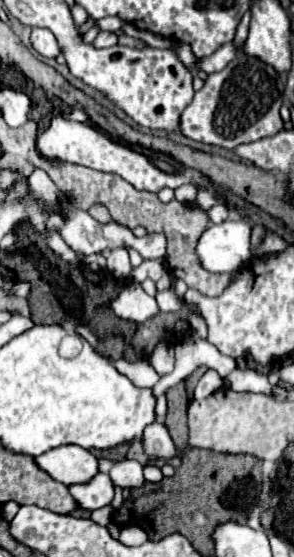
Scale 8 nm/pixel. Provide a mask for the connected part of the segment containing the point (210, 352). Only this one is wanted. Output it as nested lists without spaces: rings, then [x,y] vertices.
[[[190,337],[174,347],[176,351],[176,365],[170,375],[164,375],[154,387],[154,397],[160,397],[168,387],[184,381],[196,367],[205,366],[216,369],[222,377],[236,369],[236,359],[222,355],[216,347],[198,347],[198,339]]]

